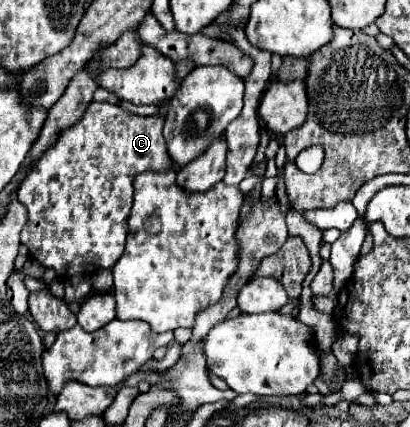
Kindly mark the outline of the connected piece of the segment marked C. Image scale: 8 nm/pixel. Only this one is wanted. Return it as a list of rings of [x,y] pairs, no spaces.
[[[93,101],[75,125],[57,133],[55,145],[37,159],[17,191],[19,201],[27,207],[27,227],[21,231],[21,243],[27,245],[29,255],[43,267],[55,269],[61,277],[91,273],[99,267],[111,269],[125,249],[135,175],[145,171],[169,171],[173,167],[161,129],[161,115],[139,117],[117,105]]]

